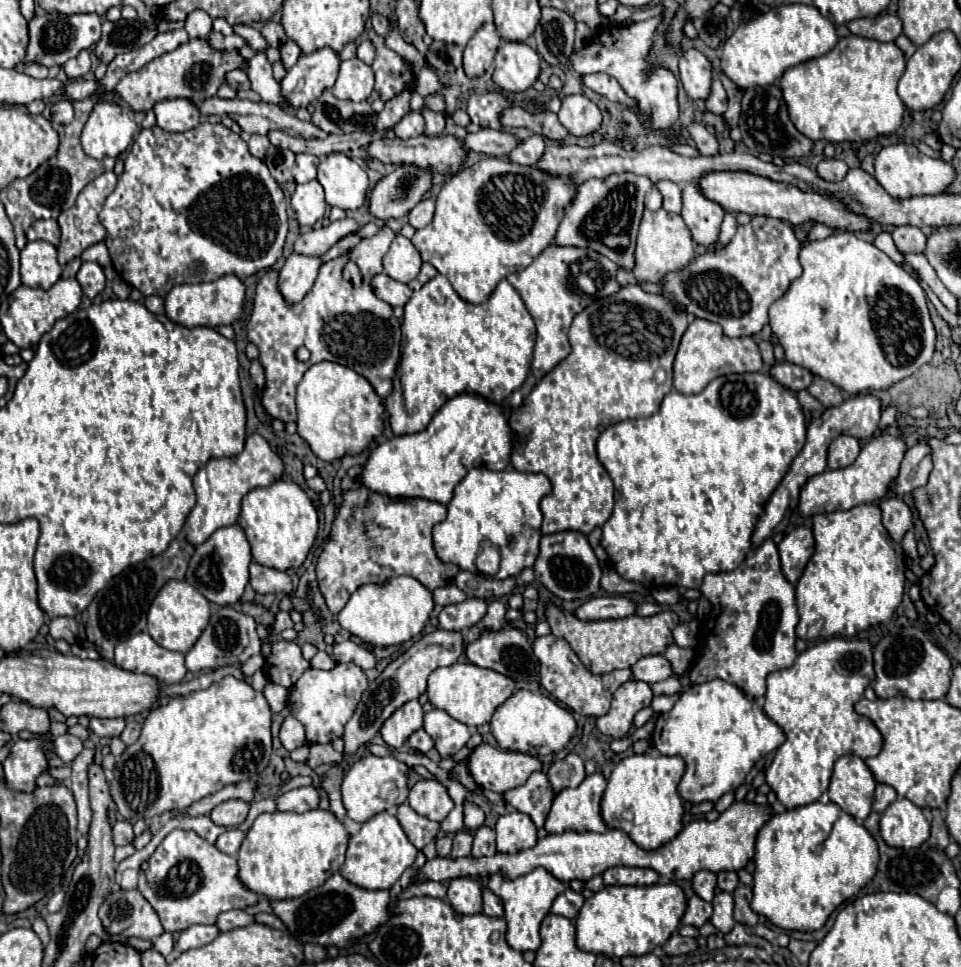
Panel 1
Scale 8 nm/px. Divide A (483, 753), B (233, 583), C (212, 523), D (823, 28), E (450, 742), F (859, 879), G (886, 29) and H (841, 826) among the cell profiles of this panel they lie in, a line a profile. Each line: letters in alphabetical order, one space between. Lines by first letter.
A
B
C
D
E
F H
G

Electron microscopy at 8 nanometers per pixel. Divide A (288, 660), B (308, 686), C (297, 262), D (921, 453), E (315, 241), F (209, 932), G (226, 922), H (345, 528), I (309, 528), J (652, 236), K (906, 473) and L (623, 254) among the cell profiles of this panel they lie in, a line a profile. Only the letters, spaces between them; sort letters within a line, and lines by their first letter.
A
B
C
D K
E
F
G
H
I
J
L

